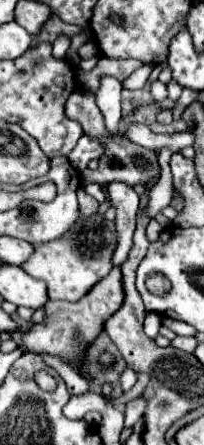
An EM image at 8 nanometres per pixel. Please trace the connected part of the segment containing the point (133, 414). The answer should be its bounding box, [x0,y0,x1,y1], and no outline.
[124,398,147,428]

